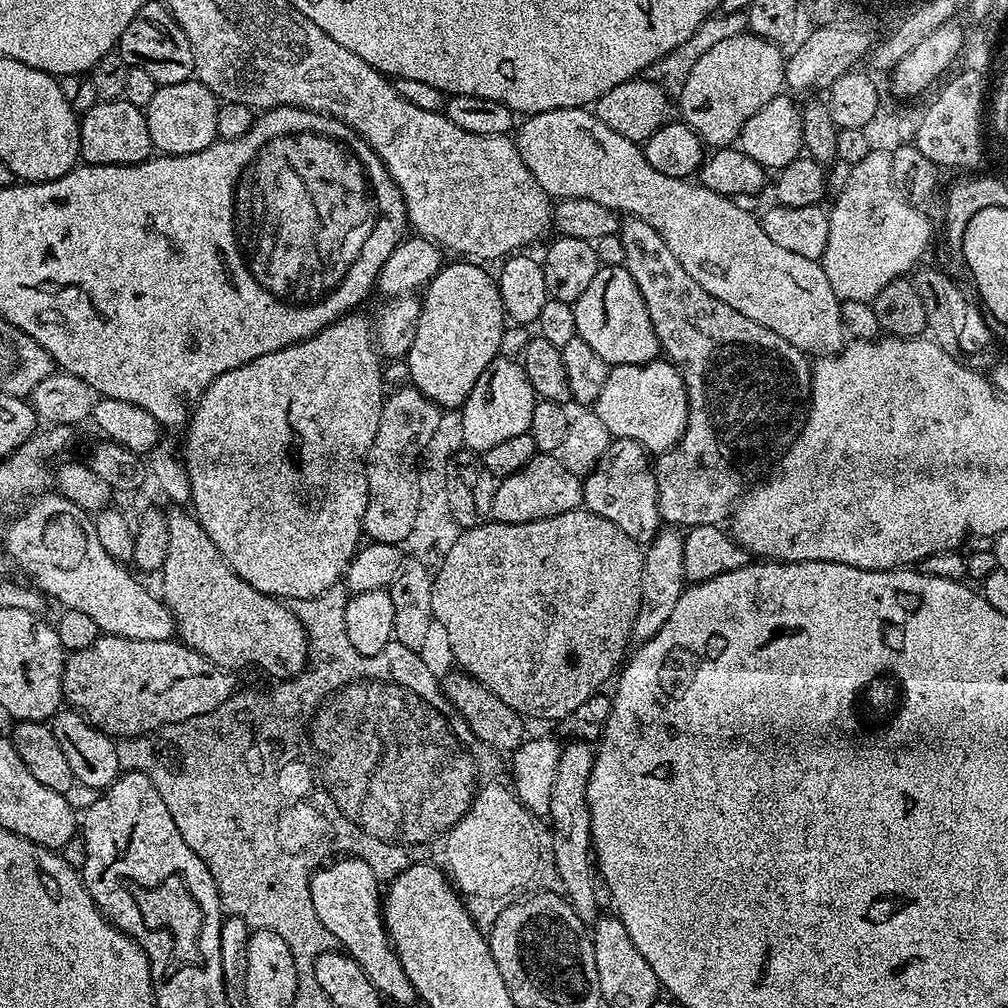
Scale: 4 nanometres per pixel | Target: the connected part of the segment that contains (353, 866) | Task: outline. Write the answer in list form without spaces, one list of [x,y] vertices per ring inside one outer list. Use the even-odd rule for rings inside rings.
[[[345,856],[317,868],[310,882],[310,902],[314,902],[314,914],[318,914],[318,922],[322,922],[333,941],[350,958],[354,958],[358,966],[362,966],[362,974],[374,982],[385,1001],[417,1003],[414,982],[410,982],[406,970],[402,970],[402,962],[392,947],[388,929],[384,927],[381,881],[376,879],[374,870],[370,870],[366,862],[356,856]]]

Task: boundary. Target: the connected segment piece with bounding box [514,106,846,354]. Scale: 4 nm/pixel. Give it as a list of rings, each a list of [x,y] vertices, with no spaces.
[[[557,106],[554,110],[531,113],[525,120],[528,121],[521,128],[519,125],[514,132],[516,149],[518,154],[522,154],[522,162],[526,162],[526,170],[530,170],[530,174],[534,174],[538,186],[543,192],[548,193],[549,197],[559,198],[560,200],[586,198],[590,202],[598,202],[598,206],[606,206],[612,212],[617,214],[625,212],[623,214],[625,217],[635,218],[654,226],[654,230],[658,230],[662,242],[666,242],[666,246],[670,246],[670,251],[674,254],[674,258],[678,258],[678,262],[682,262],[682,270],[686,270],[686,274],[690,274],[690,278],[694,278],[694,282],[698,282],[698,286],[702,286],[702,290],[706,290],[706,294],[718,298],[718,302],[726,302],[726,306],[731,306],[734,310],[738,310],[738,314],[746,314],[746,318],[751,318],[753,322],[758,322],[758,326],[766,326],[766,330],[774,330],[774,334],[778,334],[778,338],[786,338],[786,342],[793,344],[799,352],[805,354],[813,354],[812,352],[816,352],[815,354],[832,354],[844,347],[846,331],[843,316],[840,313],[841,299],[834,294],[834,286],[830,286],[830,278],[826,278],[824,267],[817,260],[805,258],[800,254],[795,254],[792,250],[776,245],[766,235],[763,223],[757,217],[755,220],[746,209],[739,208],[736,205],[739,203],[735,199],[722,194],[714,194],[714,190],[706,190],[701,184],[688,178],[679,180],[678,178],[670,178],[670,174],[658,174],[658,170],[654,170],[654,166],[650,166],[650,162],[646,162],[644,149],[641,145],[630,142],[630,138],[622,138],[622,134],[617,134],[616,131],[610,130],[610,126],[606,126],[606,122],[599,120],[595,111],[589,110],[587,107]]]

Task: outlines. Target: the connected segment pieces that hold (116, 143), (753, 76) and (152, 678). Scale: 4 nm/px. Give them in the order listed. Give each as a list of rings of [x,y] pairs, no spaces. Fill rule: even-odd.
[[[122,98],[99,101],[79,122],[80,160],[85,164],[141,164],[154,155],[143,111]]]
[[[745,34],[738,37],[726,38],[717,42],[703,54],[702,58],[691,67],[687,75],[686,84],[682,86],[682,92],[678,97],[680,103],[679,119],[692,128],[709,149],[727,148],[735,145],[740,138],[742,126],[770,102],[770,98],[781,95],[785,91],[784,66],[786,56],[781,45],[772,43],[771,40],[763,40],[755,34]]]
[[[102,634],[94,646],[71,653],[65,659],[62,674],[63,699],[67,707],[83,712],[90,723],[113,738],[144,738],[163,724],[175,726],[183,720],[213,712],[237,691],[238,684],[231,671],[220,668],[202,654],[187,648],[179,639],[139,640]]]

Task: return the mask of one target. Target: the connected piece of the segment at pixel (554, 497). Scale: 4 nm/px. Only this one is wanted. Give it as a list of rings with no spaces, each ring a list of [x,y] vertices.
[[[537,454],[522,470],[503,477],[496,485],[491,519],[498,522],[534,522],[554,514],[566,514],[584,503],[581,477],[575,476],[556,454]]]

